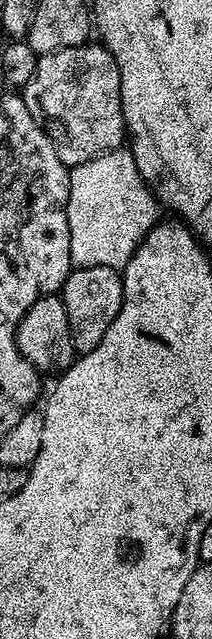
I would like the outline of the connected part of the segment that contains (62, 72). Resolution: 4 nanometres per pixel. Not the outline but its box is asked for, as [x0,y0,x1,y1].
[23,45,127,169]

